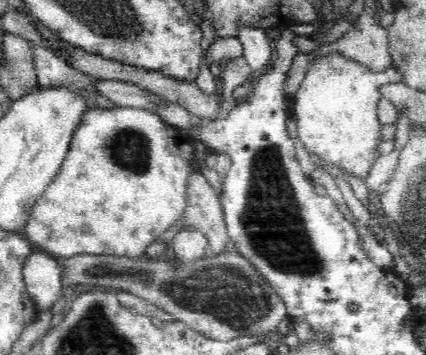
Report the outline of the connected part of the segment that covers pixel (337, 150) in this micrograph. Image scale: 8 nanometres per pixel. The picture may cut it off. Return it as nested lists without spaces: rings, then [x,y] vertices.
[[[337,53],[312,59],[302,83],[292,95],[292,118],[297,123],[303,147],[350,175],[350,179],[366,181],[370,169],[380,157],[378,147],[382,145],[383,125],[378,117],[377,105],[381,96],[379,85],[383,83],[403,83],[402,72],[392,67],[384,73],[374,73]]]

